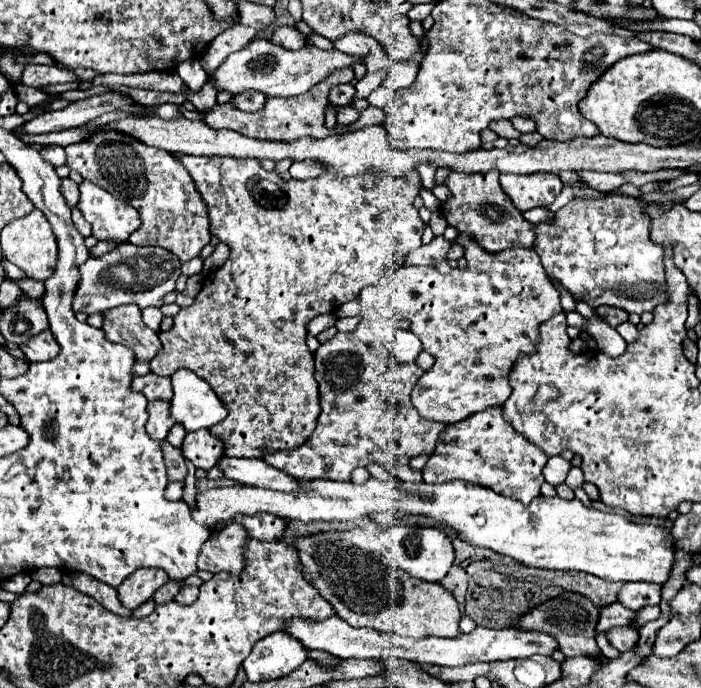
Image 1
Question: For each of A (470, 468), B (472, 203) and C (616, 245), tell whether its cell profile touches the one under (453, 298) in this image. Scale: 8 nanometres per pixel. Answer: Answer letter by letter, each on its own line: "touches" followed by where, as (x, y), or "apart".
A: touches (473, 414)
B: touches (488, 251)
C: touches (542, 267)

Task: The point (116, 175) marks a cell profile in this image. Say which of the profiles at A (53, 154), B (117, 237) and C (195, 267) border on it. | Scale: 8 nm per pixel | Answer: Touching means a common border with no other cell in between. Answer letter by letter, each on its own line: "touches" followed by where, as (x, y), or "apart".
A: touches (65, 155)
B: touches (120, 200)
C: touches (190, 259)

